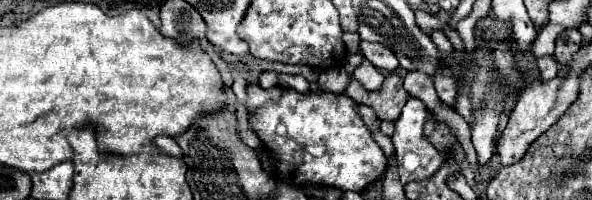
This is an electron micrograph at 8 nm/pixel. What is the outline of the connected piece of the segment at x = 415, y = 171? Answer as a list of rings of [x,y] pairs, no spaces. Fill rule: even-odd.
[[[410,98],[406,102],[406,106],[402,108],[400,118],[394,122],[394,134],[392,134],[392,142],[396,148],[396,160],[400,182],[408,184],[414,180],[426,180],[430,176],[436,174],[436,170],[442,166],[444,162],[444,154],[440,154],[424,136],[424,122],[428,116],[428,108],[422,100]]]

